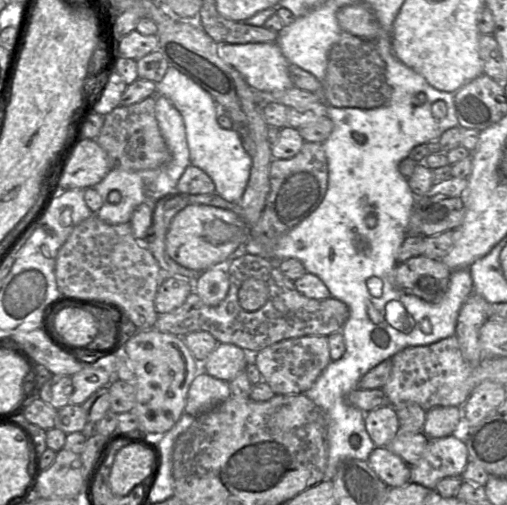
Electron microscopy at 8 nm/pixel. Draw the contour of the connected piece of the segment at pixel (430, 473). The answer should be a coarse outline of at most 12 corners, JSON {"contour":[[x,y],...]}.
{"contour":[[429,439],[411,465],[411,482],[435,489],[461,476],[469,462],[465,442]]}

